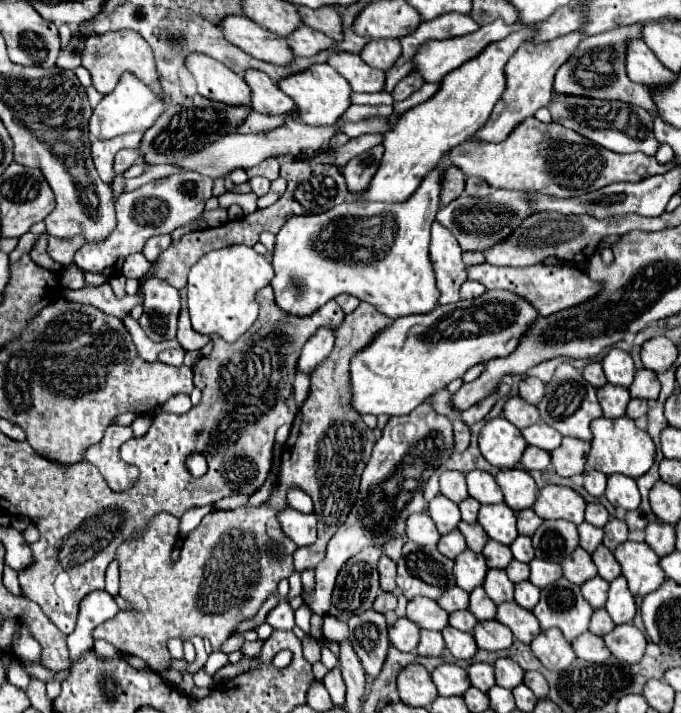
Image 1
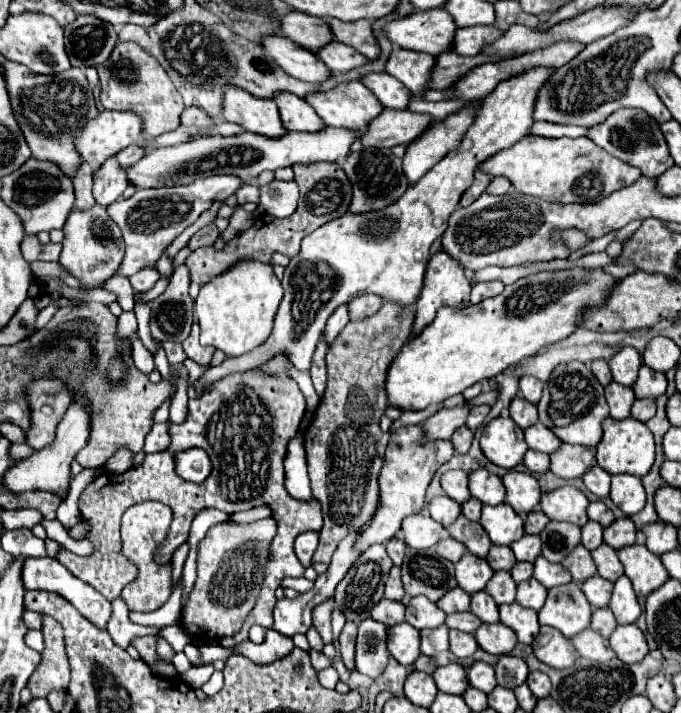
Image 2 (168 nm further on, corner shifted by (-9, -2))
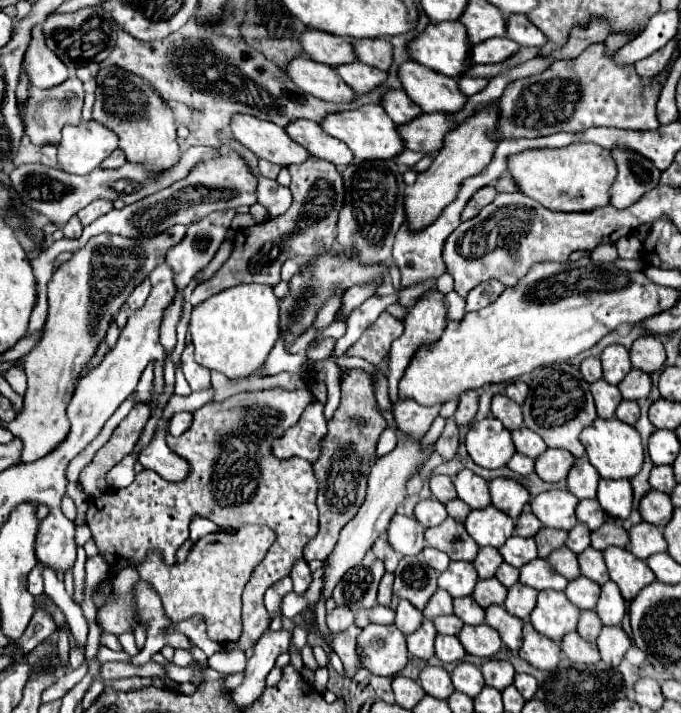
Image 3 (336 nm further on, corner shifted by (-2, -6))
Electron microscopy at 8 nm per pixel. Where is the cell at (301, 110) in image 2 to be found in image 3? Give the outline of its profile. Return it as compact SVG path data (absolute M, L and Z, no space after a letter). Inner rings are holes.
M300 119L300 121L288 123L284 129L296 143L300 143L312 155L332 161L336 167L346 167L354 159L352 151L346 147L346 143L324 133L318 123L312 123L308 119Z

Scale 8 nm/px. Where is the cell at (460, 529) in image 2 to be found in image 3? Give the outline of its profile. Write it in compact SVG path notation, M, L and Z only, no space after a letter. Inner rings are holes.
M448 517L442 525L426 529L426 543L430 547L436 547L444 553L448 553L450 559L454 561L474 561L478 553L476 541L468 537L468 531L464 529L462 523L456 519Z

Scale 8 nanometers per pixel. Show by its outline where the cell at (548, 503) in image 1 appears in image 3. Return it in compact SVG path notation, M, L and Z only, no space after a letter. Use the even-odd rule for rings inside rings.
M552 489L552 491L544 491L536 495L530 501L530 507L532 507L532 513L542 521L544 527L570 531L578 523L574 515L578 501L580 499L568 491Z

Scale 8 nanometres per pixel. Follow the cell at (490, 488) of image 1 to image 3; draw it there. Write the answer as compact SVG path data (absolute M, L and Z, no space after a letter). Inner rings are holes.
M462 469L454 477L454 485L456 485L458 499L468 503L470 509L486 509L492 503L488 483L468 469Z

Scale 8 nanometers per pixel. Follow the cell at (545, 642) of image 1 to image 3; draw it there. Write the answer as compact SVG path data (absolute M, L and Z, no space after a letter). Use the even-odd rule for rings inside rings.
M526 619L520 657L536 669L556 669L560 661L560 647L552 639L536 633L536 629L532 629L530 621Z

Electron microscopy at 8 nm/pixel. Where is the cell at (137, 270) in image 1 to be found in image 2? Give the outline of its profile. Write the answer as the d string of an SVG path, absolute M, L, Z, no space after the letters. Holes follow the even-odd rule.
M141 269L139 273L131 275L131 287L137 291L137 293L145 293L149 289L153 289L153 285L159 281L159 273L157 269Z

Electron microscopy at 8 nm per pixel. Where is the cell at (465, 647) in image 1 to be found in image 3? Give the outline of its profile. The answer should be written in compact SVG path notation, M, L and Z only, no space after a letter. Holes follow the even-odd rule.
M438 635L436 637L436 657L442 659L444 663L458 663L466 655L466 649L458 641L458 637L450 635Z

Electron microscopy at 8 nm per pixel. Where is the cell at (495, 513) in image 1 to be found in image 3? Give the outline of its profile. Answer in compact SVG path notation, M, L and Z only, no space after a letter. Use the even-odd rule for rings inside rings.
M496 507L476 509L466 519L466 529L470 537L480 547L500 547L508 537L514 535L514 521Z

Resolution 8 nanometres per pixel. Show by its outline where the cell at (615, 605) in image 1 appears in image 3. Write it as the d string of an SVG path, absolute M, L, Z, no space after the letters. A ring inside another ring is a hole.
M606 581L602 585L602 595L596 605L596 613L600 615L604 625L620 625L626 615L626 601L620 597L620 589L614 581Z

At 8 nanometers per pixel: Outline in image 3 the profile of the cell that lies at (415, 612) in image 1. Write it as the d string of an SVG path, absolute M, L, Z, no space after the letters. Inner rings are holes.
M406 599L400 601L400 605L396 609L396 621L394 623L404 635L414 633L422 625L422 619L424 619L424 615L420 609L410 605L410 601L406 601Z

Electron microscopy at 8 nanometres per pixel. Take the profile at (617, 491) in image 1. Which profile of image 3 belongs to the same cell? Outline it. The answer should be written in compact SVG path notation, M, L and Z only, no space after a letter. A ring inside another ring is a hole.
M600 479L598 501L608 515L616 519L628 519L634 501L630 479Z

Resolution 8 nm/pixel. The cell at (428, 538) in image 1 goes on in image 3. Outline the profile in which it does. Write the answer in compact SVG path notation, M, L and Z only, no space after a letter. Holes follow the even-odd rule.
M394 515L388 527L388 541L400 555L418 555L426 541L424 541L424 527L406 515Z

